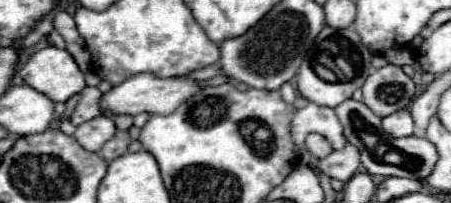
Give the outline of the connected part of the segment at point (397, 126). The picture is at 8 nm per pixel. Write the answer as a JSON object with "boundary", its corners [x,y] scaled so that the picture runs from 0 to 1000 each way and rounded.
{"boundary":[[[887,542],[874,552],[856,581],[847,581],[847,631],[860,670],[869,680],[896,680],[896,670],[914,670],[914,591],[909,591],[909,552],[905,542]]]}

